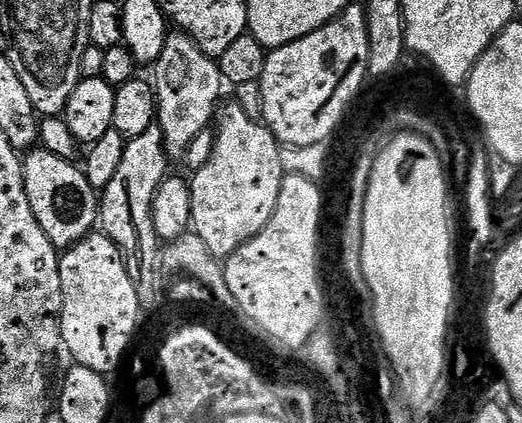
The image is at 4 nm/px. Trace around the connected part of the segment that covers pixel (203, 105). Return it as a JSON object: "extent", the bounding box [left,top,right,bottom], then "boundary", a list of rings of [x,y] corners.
{"extent":[151,31,221,159],"boundary":[[[173,31],[159,51],[159,59],[151,66],[151,84],[157,100],[156,128],[160,129],[165,144],[165,156],[169,159],[184,158],[191,139],[199,131],[210,128],[218,110],[221,97],[221,66],[209,57],[186,33]]]}

